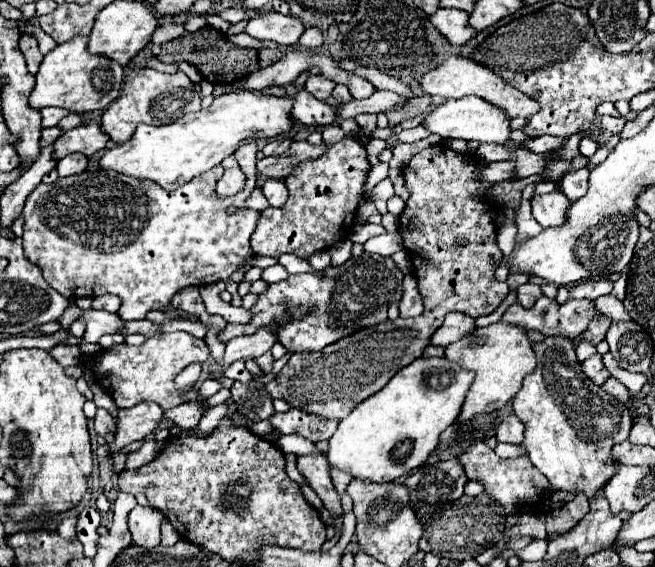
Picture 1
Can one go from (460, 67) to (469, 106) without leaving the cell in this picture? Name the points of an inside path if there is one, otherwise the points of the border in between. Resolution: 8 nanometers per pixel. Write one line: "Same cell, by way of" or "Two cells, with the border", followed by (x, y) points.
Two cells, with the border (440, 100), (445, 98), (461, 99), (468, 95), (477, 95), (480, 99), (501, 109), (505, 116), (511, 119)

